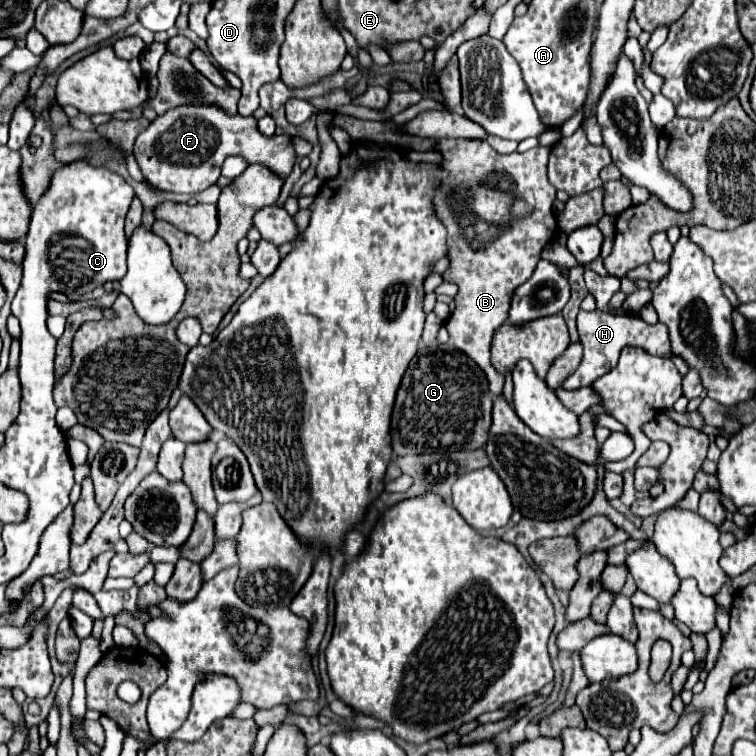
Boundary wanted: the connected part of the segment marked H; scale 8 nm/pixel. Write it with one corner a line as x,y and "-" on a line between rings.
581,310
577,316
577,330
579,330
579,342
583,344
583,360
579,368
565,378
563,386
567,390
591,386
591,382
595,382
597,378
613,370
623,346
643,348
651,356
659,356
659,358
675,358
675,354
671,352
671,340
669,340
667,326
663,322
647,324
637,314
631,316
631,314
609,314
603,310
593,310
593,312

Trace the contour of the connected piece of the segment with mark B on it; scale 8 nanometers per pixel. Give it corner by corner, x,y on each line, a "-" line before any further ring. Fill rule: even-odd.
439,140
437,150
445,156
443,168
449,170
449,176
445,178
441,190
435,194
435,210
439,214
439,220
447,226
447,246
449,246
449,260
451,266
443,272
445,282
453,282
459,286
459,294
455,296
455,310
445,320
445,328
449,330
451,344
457,350
463,350
469,358
475,360
475,364
485,372
489,380
491,394
501,394
503,390
503,374
497,372
489,360
489,346
491,336
497,326
505,324
509,320
509,308
513,292
531,278
539,258
541,250
555,238
557,234
557,218
553,212
555,202
555,188
547,180
547,158
549,148
533,148
525,154
511,152
511,154
499,154
495,152
485,140
-
525,190
533,190
533,214
525,220
513,220
511,218
511,202
517,198
523,198

